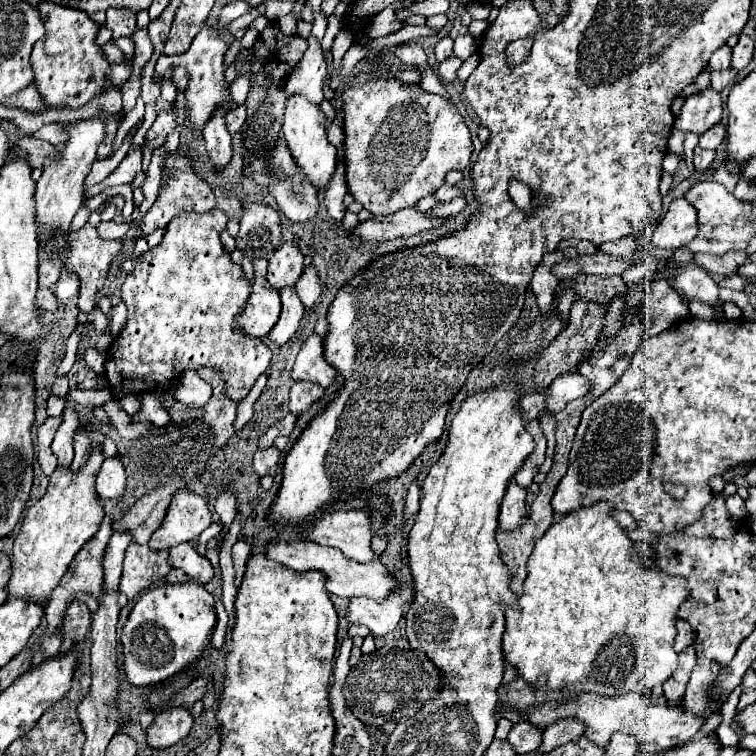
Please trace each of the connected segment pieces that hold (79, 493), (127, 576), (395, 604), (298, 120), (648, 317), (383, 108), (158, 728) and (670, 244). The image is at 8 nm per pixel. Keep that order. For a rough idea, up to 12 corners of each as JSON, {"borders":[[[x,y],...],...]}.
{"borders":[[[95,449],[55,469],[13,543],[11,597],[45,607],[103,507]],[[131,543],[119,589],[133,599],[167,577],[169,551]],[[411,589],[385,603],[349,599],[347,623],[365,625],[373,635],[391,633]],[[289,95],[283,135],[303,175],[325,189],[335,171],[325,113]],[[669,279],[653,281],[643,303],[649,337],[689,315]],[[375,77],[343,91],[347,185],[385,215],[465,171],[449,99]],[[185,707],[155,715],[147,743],[157,749],[189,735],[193,717]],[[675,199],[651,245],[679,249],[697,233],[697,211]]]}

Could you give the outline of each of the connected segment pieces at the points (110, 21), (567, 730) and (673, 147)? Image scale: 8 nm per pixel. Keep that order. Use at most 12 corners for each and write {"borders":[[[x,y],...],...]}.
{"borders":[[[109,9],[105,27],[113,39],[135,31],[131,9]],[[561,719],[543,731],[539,753],[583,735],[579,721]],[[673,129],[669,151],[683,157],[683,131]]]}

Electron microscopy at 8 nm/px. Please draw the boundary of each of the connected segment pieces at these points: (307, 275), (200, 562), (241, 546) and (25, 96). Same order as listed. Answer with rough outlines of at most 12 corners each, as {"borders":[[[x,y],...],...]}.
{"borders":[[[313,265],[303,269],[297,291],[307,309],[321,293]],[[191,541],[175,545],[171,563],[205,585],[213,577],[211,561]],[[245,541],[233,545],[235,587],[239,587],[251,545]],[[29,85],[5,103],[25,111],[45,111],[37,89]]]}

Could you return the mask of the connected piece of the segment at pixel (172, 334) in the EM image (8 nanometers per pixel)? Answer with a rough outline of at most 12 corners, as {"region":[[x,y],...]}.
{"region":[[227,213],[173,217],[127,275],[115,397],[223,371],[249,393],[271,349],[235,331],[251,287]]}

